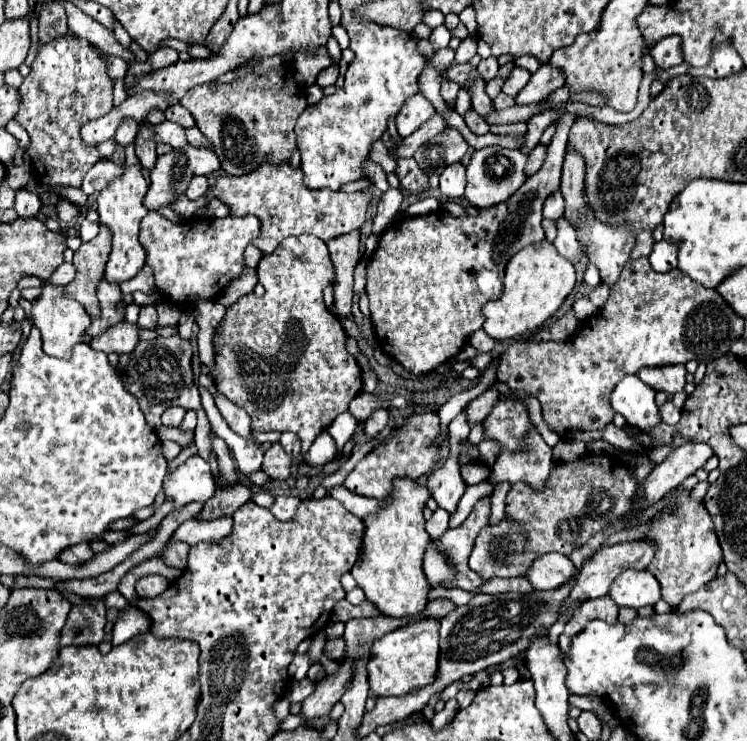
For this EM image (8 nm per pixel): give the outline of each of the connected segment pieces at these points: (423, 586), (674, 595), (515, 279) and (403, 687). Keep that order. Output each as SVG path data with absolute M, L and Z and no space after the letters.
M403 478L403 482L395 482L395 490L391 494L393 502L379 514L363 520L365 550L361 548L351 576L365 592L367 602L371 602L385 616L403 618L411 614L421 614L427 606L427 594L431 586L423 572L423 556L431 538L425 532L423 506L429 496L431 492L425 486Z
M681 488L671 490L665 498L669 499L667 506L651 518L649 532L643 538L655 544L655 556L647 570L659 580L663 600L677 608L685 594L697 592L717 576L723 552L703 500L691 500L689 490Z
M547 240L539 244L531 244L517 252L505 270L505 290L499 300L487 302L483 306L485 324L483 330L493 340L511 340L525 336L527 332L537 330L543 326L565 302L575 286L575 268L573 264L563 258L555 246Z
M439 620L411 622L403 630L393 630L373 644L373 656L367 662L369 686L377 696L405 696L429 686L437 678L439 664Z

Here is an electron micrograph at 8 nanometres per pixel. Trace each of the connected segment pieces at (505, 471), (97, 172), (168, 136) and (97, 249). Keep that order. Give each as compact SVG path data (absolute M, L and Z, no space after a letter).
M537 430L527 434L527 442L531 442L531 454L499 454L489 476L489 482L523 482L533 490L545 490L549 472L553 468L551 448L545 444Z
M101 160L101 162L97 162L97 164L87 172L81 190L83 190L87 196L99 194L99 192L103 190L103 186L107 186L107 182L119 178L123 172L125 172L125 168L123 168L121 164L115 164L115 162L111 162L111 160Z
M163 122L155 126L155 140L171 144L173 148L185 148L187 138L185 138L185 128L175 124L175 122Z
M101 224L99 234L91 242L81 244L81 248L75 252L73 266L77 268L77 274L75 280L63 288L65 296L81 302L91 318L99 316L97 286L103 280L109 252L111 252L111 234Z

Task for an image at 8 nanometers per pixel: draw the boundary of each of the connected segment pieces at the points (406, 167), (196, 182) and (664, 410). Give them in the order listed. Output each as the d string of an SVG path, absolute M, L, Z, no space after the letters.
M415 158L397 160L397 176L401 180L401 186L411 194L421 194L429 190L429 176L419 168Z
M195 176L195 178L191 180L185 196L187 196L189 200L197 200L197 198L205 196L207 190L209 190L209 180L207 180L207 176Z
M667 400L659 410L661 410L661 420L663 420L665 424L675 426L675 424L679 422L679 418L681 418L681 410L679 410L679 408L675 408L671 400Z

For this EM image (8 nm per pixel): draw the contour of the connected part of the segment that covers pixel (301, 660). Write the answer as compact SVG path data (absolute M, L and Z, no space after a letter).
M297 654L289 666L289 674L295 678L295 680L303 680L307 678L307 670L311 668L313 660L309 656L303 656L303 654Z

